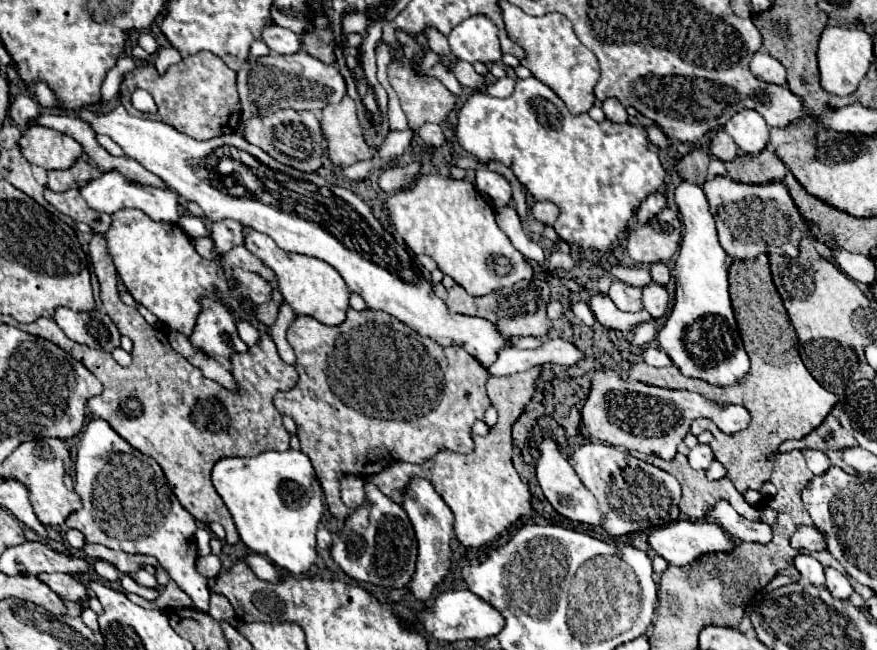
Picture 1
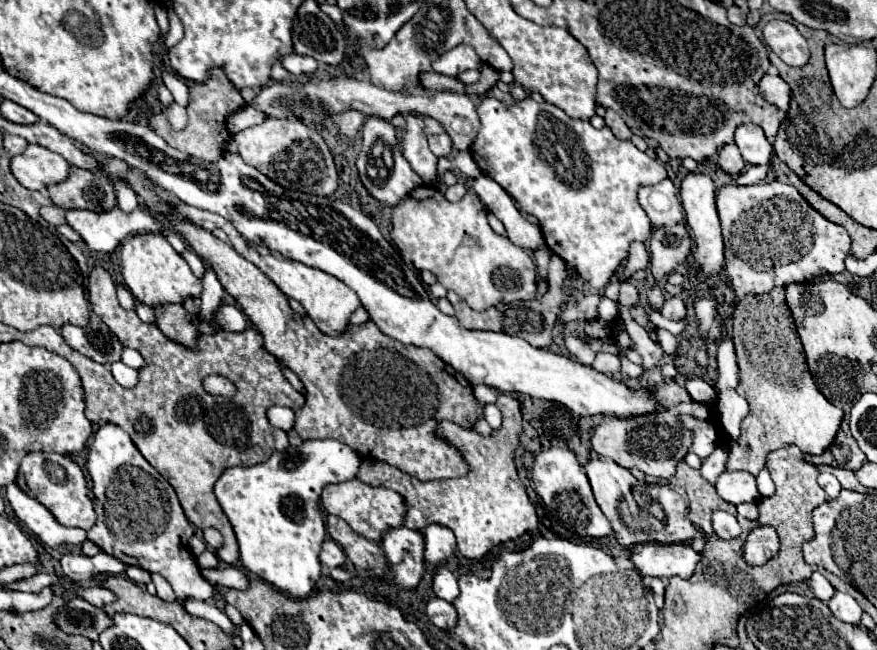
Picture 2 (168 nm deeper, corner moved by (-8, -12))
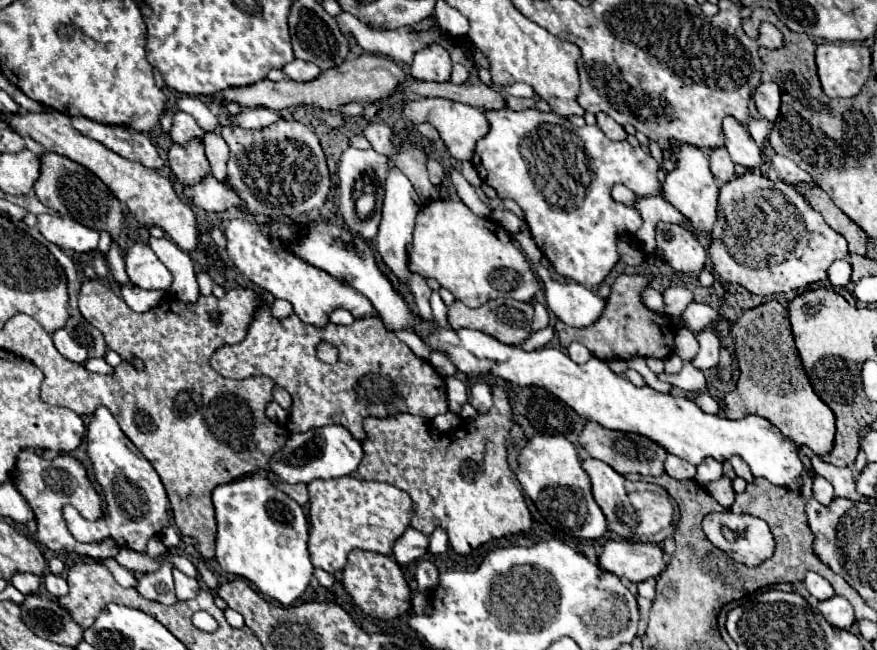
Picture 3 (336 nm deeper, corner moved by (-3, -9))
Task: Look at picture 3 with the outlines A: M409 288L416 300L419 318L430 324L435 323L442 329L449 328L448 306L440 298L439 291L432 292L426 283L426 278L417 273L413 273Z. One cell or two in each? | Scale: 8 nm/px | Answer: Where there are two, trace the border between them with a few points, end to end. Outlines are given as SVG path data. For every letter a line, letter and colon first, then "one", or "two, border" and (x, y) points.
A: two, border (433, 292), (428, 300), (434, 322)

